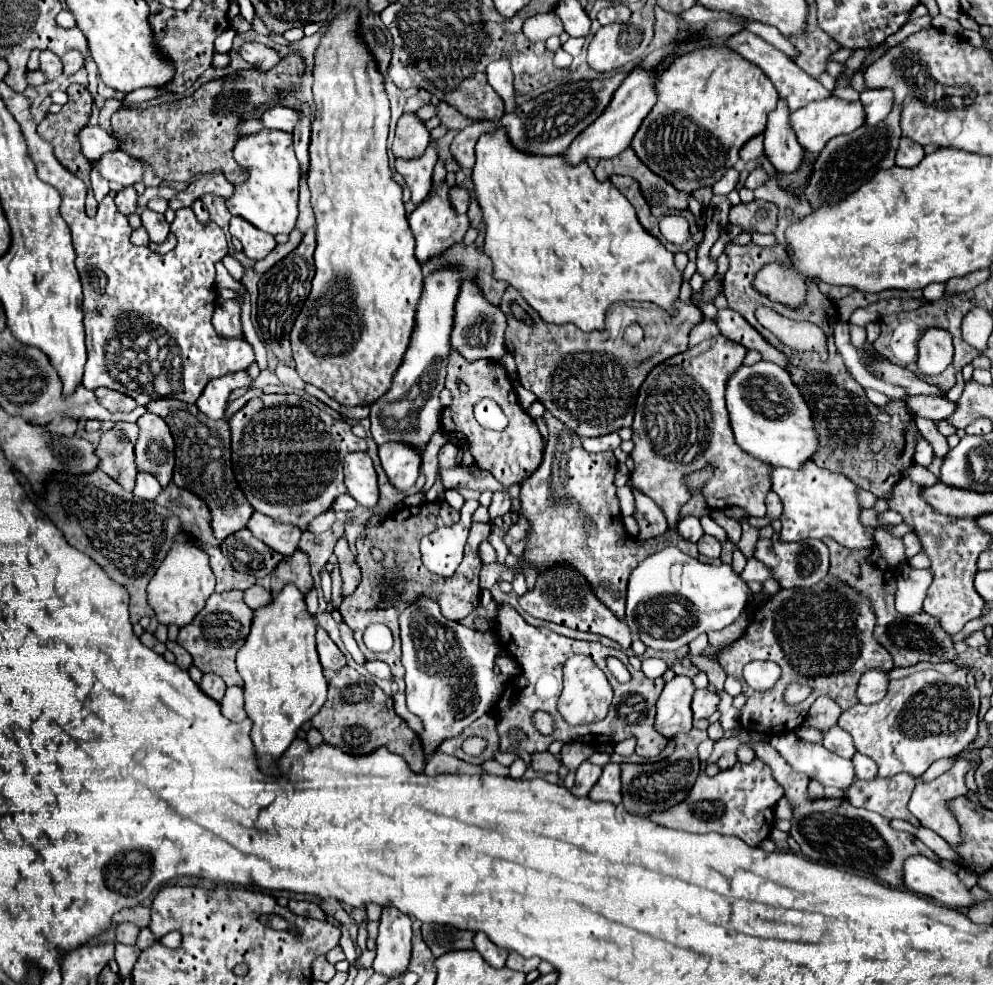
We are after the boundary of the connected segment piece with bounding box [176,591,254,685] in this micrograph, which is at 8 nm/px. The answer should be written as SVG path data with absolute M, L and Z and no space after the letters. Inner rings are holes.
M224 591L212 593L204 609L192 619L192 623L180 627L178 643L192 655L194 665L204 673L218 673L226 685L242 685L242 679L236 671L236 653L244 645L244 639L250 631L254 611L242 601L242 591Z

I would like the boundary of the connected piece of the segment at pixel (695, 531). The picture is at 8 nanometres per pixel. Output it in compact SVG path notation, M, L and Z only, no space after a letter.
M686 515L686 517L682 517L680 521L678 521L678 527L676 527L678 531L680 531L680 537L682 539L686 539L686 541L698 541L700 537L702 537L702 527L700 527L700 521L698 521L698 517L694 517L694 515Z

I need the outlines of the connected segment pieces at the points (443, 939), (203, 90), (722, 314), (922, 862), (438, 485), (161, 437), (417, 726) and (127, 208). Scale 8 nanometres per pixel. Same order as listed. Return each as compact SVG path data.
M424 923L422 925L422 937L434 957L440 957L448 951L454 949L472 949L472 931L460 931L460 929L450 929L450 927L440 927L434 923Z
M254 69L240 71L236 77L212 79L200 85L190 97L162 103L148 109L122 107L112 119L112 133L124 139L124 151L154 169L162 181L190 181L192 175L222 171L224 177L240 185L248 179L248 171L232 157L234 143L242 137L240 127L264 105L280 99L274 77Z
M730 307L718 309L718 315L716 315L714 323L718 325L718 329L724 337L744 345L746 349L760 351L764 361L772 361L780 367L786 367L786 357L778 349L774 349L752 325L748 325L746 319L742 319L742 315L736 313L734 309L730 309Z
M912 855L904 859L902 873L904 873L906 889L918 895L932 897L946 907L960 909L976 903L954 871L940 867L936 861L924 855Z
M439 471L436 475L436 480L434 485L426 492L426 501L436 502L442 501L444 499L445 488L442 484Z
M152 413L138 419L140 435L136 441L136 467L154 475L162 487L168 487L174 473L174 439L168 425Z
M396 695L396 697L394 697L394 709L396 709L396 713L398 713L418 735L424 733L424 725L420 723L420 719L416 719L416 715L412 715L412 713L408 711L406 701L404 701L404 695Z
M124 187L124 189L120 189L120 191L116 193L116 197L114 197L118 211L124 213L124 215L134 213L134 211L136 211L136 197L138 197L138 195L136 195L136 189L134 189L134 187Z

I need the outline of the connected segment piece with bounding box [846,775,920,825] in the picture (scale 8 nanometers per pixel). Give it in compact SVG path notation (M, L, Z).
M894 775L888 779L856 779L846 793L846 799L854 807L876 811L888 819L906 819L912 825L920 825L908 811L910 799L910 775Z

